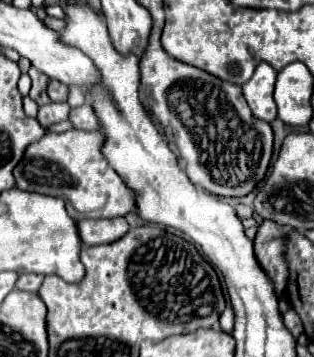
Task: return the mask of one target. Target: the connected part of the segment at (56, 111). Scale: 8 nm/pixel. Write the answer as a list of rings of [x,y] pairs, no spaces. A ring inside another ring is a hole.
[[[53,102],[51,106],[39,106],[39,114],[37,114],[37,120],[39,124],[43,126],[45,132],[49,132],[49,126],[51,124],[57,124],[57,122],[63,122],[69,118],[69,104],[57,104]]]

